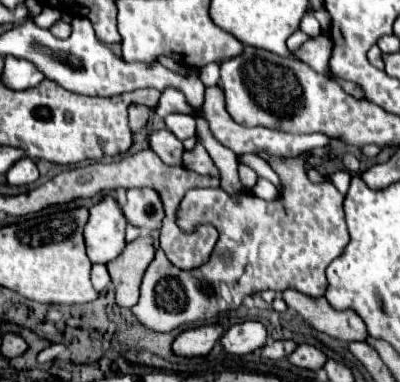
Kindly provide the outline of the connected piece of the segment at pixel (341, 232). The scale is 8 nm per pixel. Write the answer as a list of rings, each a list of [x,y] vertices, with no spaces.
[[[310,151],[294,159],[264,152],[257,155],[280,175],[284,187],[280,197],[266,203],[250,193],[234,199],[220,187],[190,189],[176,213],[178,227],[192,233],[198,225],[210,223],[218,229],[220,239],[210,261],[188,271],[172,265],[162,249],[156,249],[156,257],[148,265],[142,281],[140,301],[132,307],[132,313],[148,329],[166,333],[186,323],[200,323],[220,311],[236,309],[246,295],[264,289],[296,289],[310,297],[322,297],[326,293],[326,267],[344,251],[350,239],[342,211],[344,195],[328,181],[322,185],[308,181],[306,157],[310,157]]]

